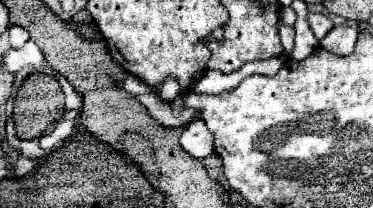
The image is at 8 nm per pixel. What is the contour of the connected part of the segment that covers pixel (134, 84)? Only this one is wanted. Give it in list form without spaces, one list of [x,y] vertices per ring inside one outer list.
[[[127,75],[127,91],[131,95],[141,95],[141,93],[149,93],[149,87],[143,81],[139,81],[135,75]]]

